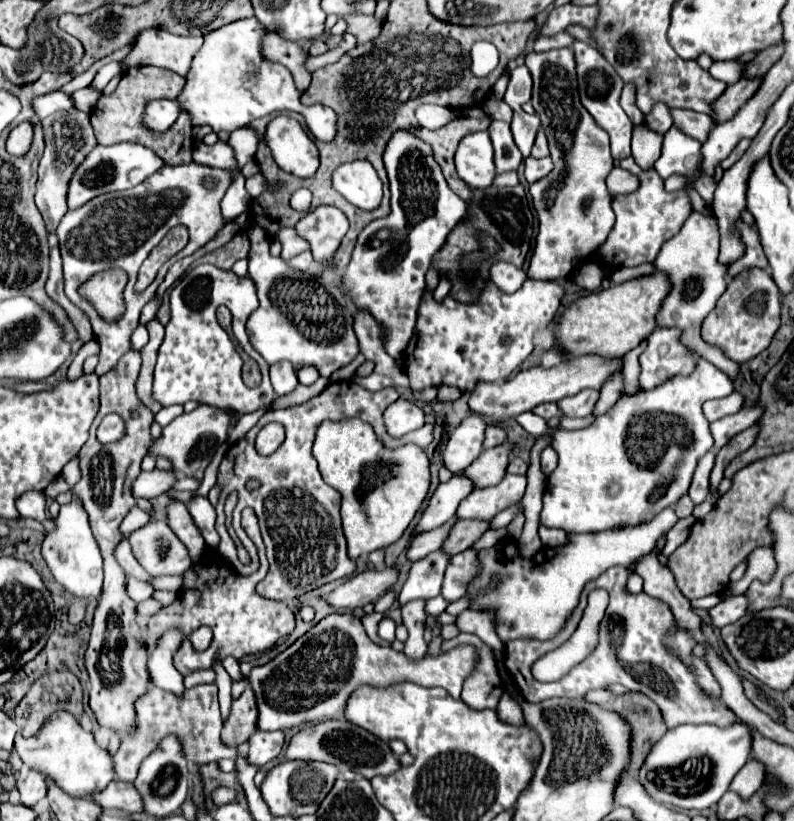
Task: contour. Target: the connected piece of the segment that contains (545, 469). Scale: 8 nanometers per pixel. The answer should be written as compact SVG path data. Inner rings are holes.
M547 446L547 448L541 452L541 472L543 472L545 476L549 476L555 468L557 468L557 452L555 452L551 446Z

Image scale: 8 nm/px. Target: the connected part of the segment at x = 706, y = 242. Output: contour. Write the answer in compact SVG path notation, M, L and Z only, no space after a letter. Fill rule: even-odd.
M693 210L693 214L685 220L685 226L661 248L661 254L657 254L655 268L667 276L671 282L671 290L665 296L659 312L657 312L657 326L661 328L679 328L681 330L681 344L689 350L701 354L709 362L713 362L717 368L721 368L729 378L737 376L739 364L731 362L719 348L713 348L699 338L699 322L715 308L717 298L723 294L727 280L727 266L717 264L719 258L719 226L717 218L713 214L703 214Z

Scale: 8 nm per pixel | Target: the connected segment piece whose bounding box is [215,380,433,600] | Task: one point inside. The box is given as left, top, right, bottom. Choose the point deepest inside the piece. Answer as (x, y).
(298, 513)

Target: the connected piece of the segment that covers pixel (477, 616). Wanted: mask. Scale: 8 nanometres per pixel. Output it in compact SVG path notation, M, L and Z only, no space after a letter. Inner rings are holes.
M465 610L455 618L455 626L459 628L459 632L473 632L477 634L481 640L485 640L493 650L501 650L503 642L497 638L495 630L493 630L493 616L489 616L489 612L477 612L477 610Z

